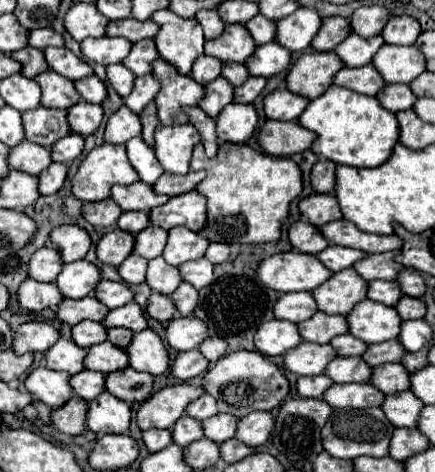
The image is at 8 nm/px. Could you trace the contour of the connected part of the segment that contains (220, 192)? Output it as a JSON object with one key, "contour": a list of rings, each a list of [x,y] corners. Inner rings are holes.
{"contour":[[[223,143],[213,159],[207,159],[201,145],[193,149],[191,169],[205,169],[207,177],[195,187],[207,197],[207,223],[201,233],[219,243],[269,243],[279,239],[281,221],[289,203],[301,193],[301,171],[291,159],[277,159],[251,149],[245,143]]]}

